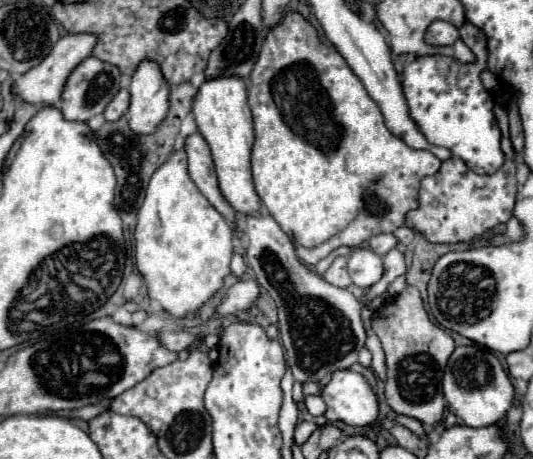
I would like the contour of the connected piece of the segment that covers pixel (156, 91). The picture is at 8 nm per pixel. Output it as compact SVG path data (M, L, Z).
M151 60L141 62L131 76L129 92L129 128L135 134L153 134L169 110L169 88L159 66Z

